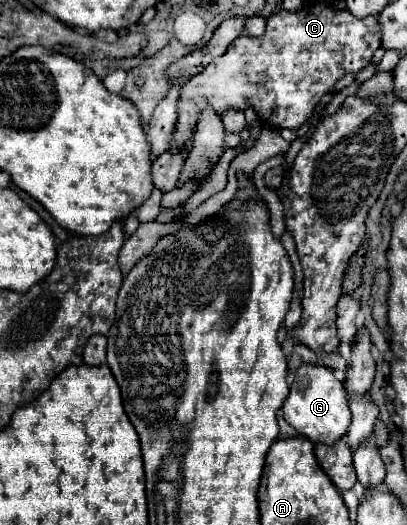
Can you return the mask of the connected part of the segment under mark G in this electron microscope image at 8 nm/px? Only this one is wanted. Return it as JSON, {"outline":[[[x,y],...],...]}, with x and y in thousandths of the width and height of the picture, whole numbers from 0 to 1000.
{"outline":[[[747,691],[727,703],[722,726],[713,730],[713,752],[693,771],[698,798],[767,844],[816,848],[850,829],[865,790],[855,779],[855,760],[845,752],[845,733],[821,718],[821,707],[791,695]]]}

